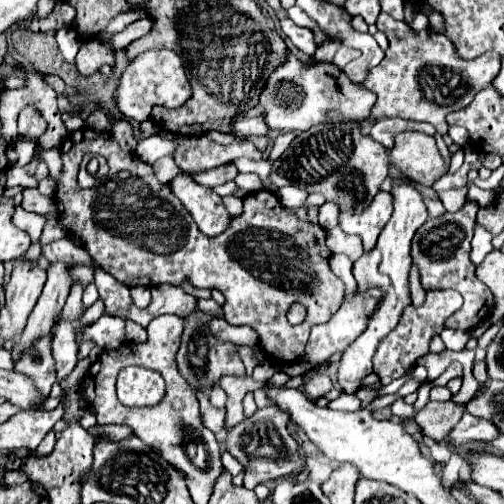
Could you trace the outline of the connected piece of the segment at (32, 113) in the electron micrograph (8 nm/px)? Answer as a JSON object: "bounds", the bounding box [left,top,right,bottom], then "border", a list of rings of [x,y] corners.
{"bounds":[18,108,46,140],"border":[[[24,108],[18,116],[18,136],[24,140],[38,140],[46,132],[46,122],[34,108]]]}

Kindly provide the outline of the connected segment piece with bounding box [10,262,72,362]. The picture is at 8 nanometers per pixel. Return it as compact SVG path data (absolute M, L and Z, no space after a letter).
M54 262L50 266L48 272L48 280L44 284L44 290L28 318L28 324L22 332L22 338L14 344L12 348L12 362L18 362L18 358L22 356L22 350L26 350L26 346L30 346L30 342L38 342L38 338L42 338L42 334L48 334L48 330L54 326L56 316L60 314L68 292L70 292L70 278L66 274L68 266L66 264L58 264Z

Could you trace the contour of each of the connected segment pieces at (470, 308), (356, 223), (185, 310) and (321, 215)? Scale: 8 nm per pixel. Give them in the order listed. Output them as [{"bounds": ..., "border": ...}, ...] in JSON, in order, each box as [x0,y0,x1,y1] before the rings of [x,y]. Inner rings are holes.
[{"bounds":[412,210,494,330],"border":[[[458,210],[456,214],[446,212],[440,218],[426,220],[412,240],[412,260],[418,266],[422,288],[452,288],[458,290],[464,298],[462,308],[446,320],[446,328],[452,330],[472,330],[490,314],[490,310],[494,310],[494,294],[490,294],[490,290],[486,290],[486,286],[478,282],[476,266],[470,260],[470,240],[474,236],[474,224],[476,216],[468,216],[464,210]]]},{"bounds":[340,190,394,252],"border":[[[380,190],[376,194],[374,202],[370,204],[370,208],[364,210],[362,214],[342,214],[340,228],[346,234],[358,234],[364,242],[364,250],[368,252],[374,248],[376,238],[382,232],[382,228],[386,226],[386,222],[390,220],[392,210],[394,210],[392,194]]]},{"bounds":[134,286,198,326],"border":[[[154,286],[152,288],[152,302],[144,310],[134,310],[134,322],[146,326],[152,318],[160,314],[176,314],[186,318],[198,308],[198,298],[186,294],[180,286]]]},{"bounds":[318,202,338,230],"border":[[[326,202],[320,206],[320,212],[318,212],[318,224],[324,228],[324,230],[330,230],[338,224],[338,206],[332,204],[332,202]]]}]

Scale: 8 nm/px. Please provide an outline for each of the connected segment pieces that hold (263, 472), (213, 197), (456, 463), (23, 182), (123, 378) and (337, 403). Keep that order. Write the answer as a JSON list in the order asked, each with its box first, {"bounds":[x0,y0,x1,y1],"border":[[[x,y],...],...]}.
[{"bounds":[226,406,306,490],"border":[[[266,406],[260,408],[252,418],[246,418],[240,422],[232,432],[226,436],[226,446],[228,452],[246,466],[246,478],[244,478],[244,488],[254,490],[258,484],[264,484],[268,480],[278,480],[278,478],[290,478],[298,476],[306,468],[306,458],[302,454],[300,444],[290,436],[286,428],[288,416],[278,410],[276,406]]]},{"bounds":[168,172,230,236],"border":[[[188,172],[176,174],[168,186],[182,206],[186,206],[204,234],[218,236],[228,228],[230,214],[224,210],[220,196],[212,188],[196,184]]]},{"bounds":[442,451,464,491],"border":[[[457,451],[452,452],[442,471],[442,484],[445,490],[450,491],[451,487],[458,482],[459,470],[464,463],[464,458]]]},{"bounds":[5,166,38,188],"border":[[[11,166],[6,171],[7,182],[5,188],[12,188],[15,186],[36,186],[38,180],[34,176],[28,176],[22,168],[18,166]]]},{"bounds":[118,366,164,406],"border":[[[132,366],[118,376],[118,398],[126,406],[152,406],[164,396],[164,378],[160,372]]]},{"bounds":[328,394,361,411],"border":[[[344,394],[330,401],[328,407],[333,410],[358,411],[361,409],[361,401],[356,395]]]}]

